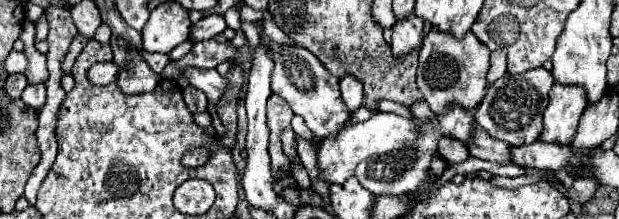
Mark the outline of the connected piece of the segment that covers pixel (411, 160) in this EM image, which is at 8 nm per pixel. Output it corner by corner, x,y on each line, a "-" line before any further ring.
455,106
453,110
439,114
435,120
409,120
397,114
379,112
373,114
367,122
347,124
345,130
339,130
335,138
321,140
317,152
319,178
327,184
341,184
349,176
357,176
361,186
373,194
385,196
403,196
423,182
423,176
431,164
431,158
437,154
437,140
441,136
453,136
467,144
473,132
473,114

